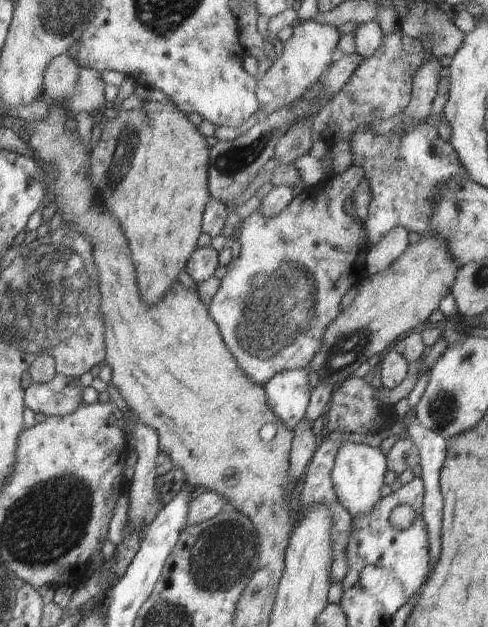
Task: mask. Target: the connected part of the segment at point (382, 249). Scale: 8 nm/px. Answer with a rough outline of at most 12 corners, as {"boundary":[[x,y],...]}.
{"boundary":[[393,228],[371,246],[368,275],[392,266],[410,246],[407,230]]}

